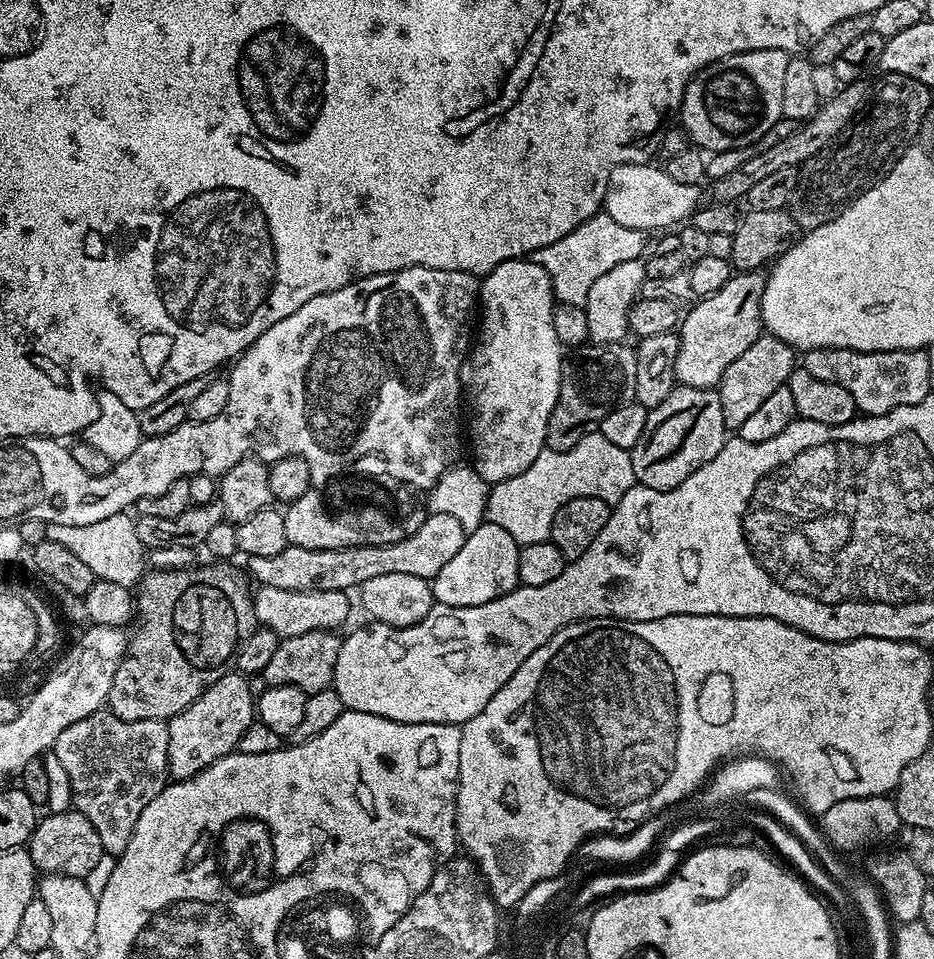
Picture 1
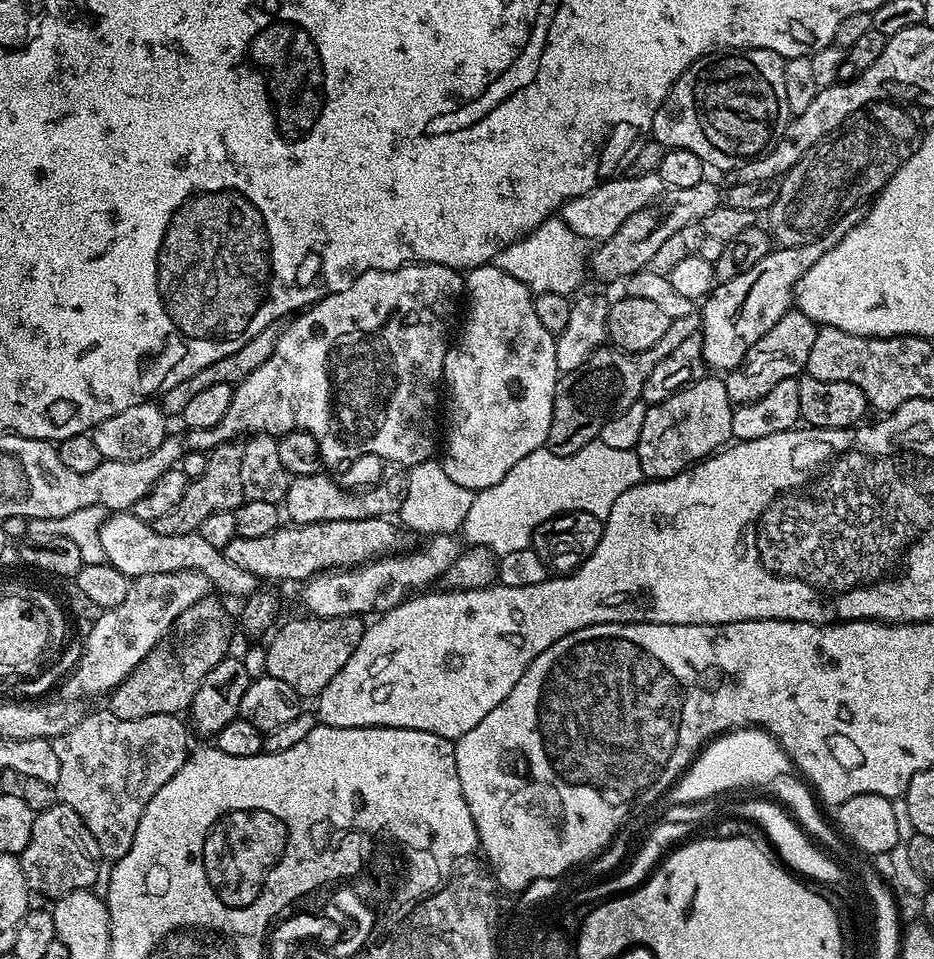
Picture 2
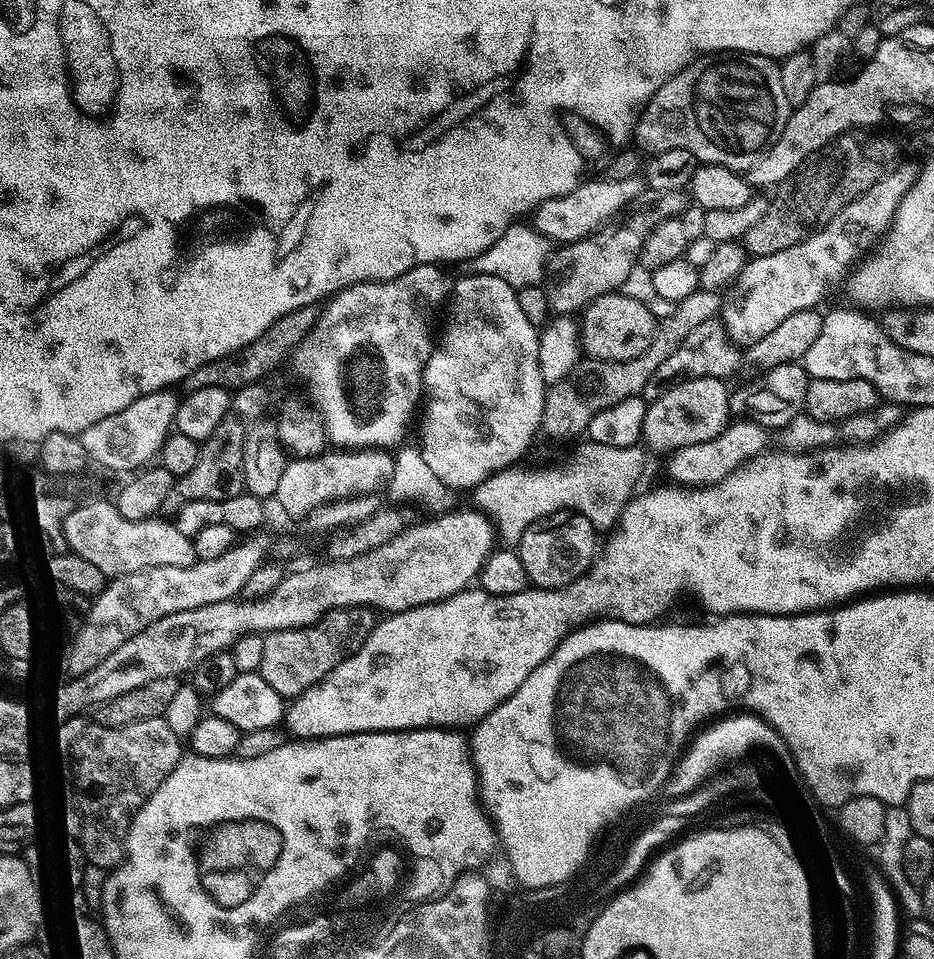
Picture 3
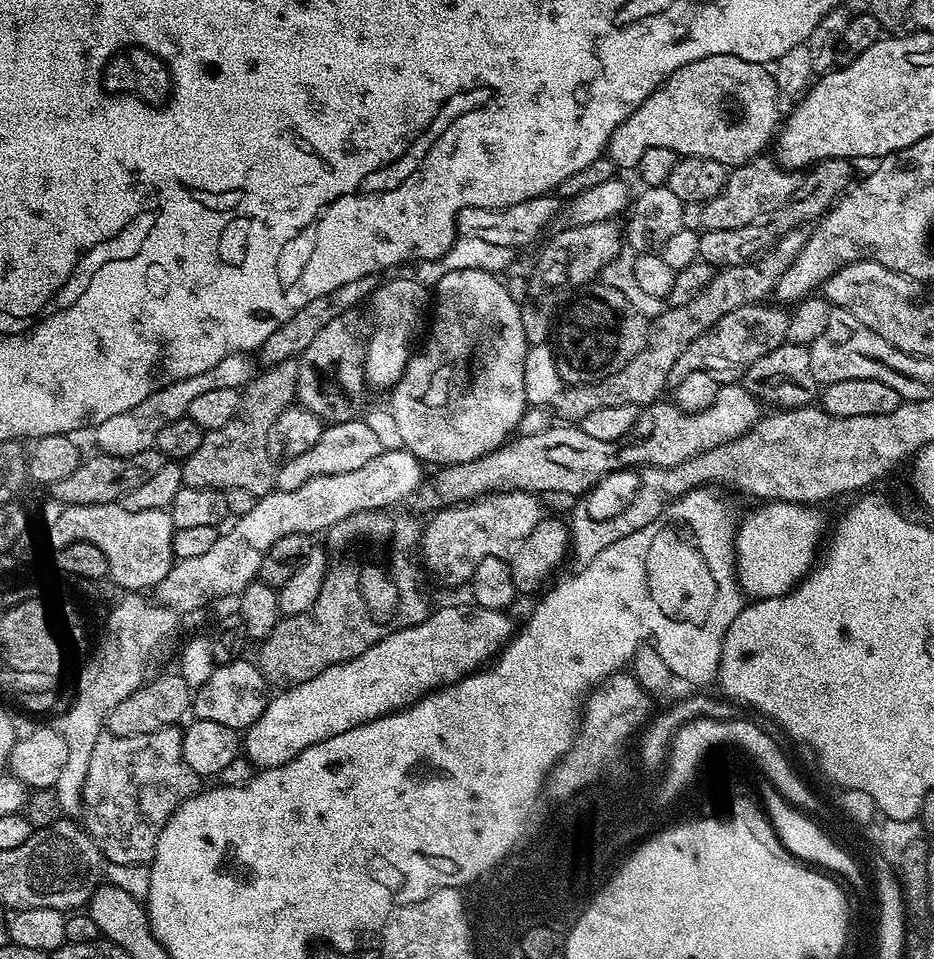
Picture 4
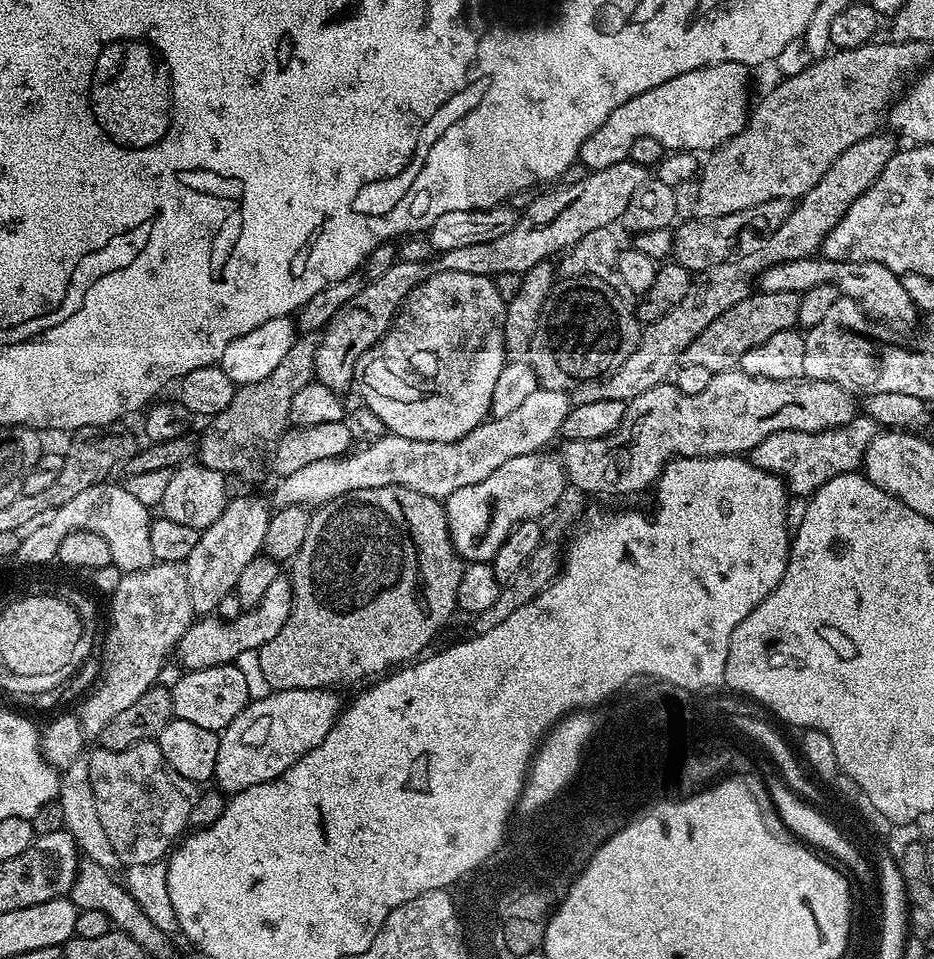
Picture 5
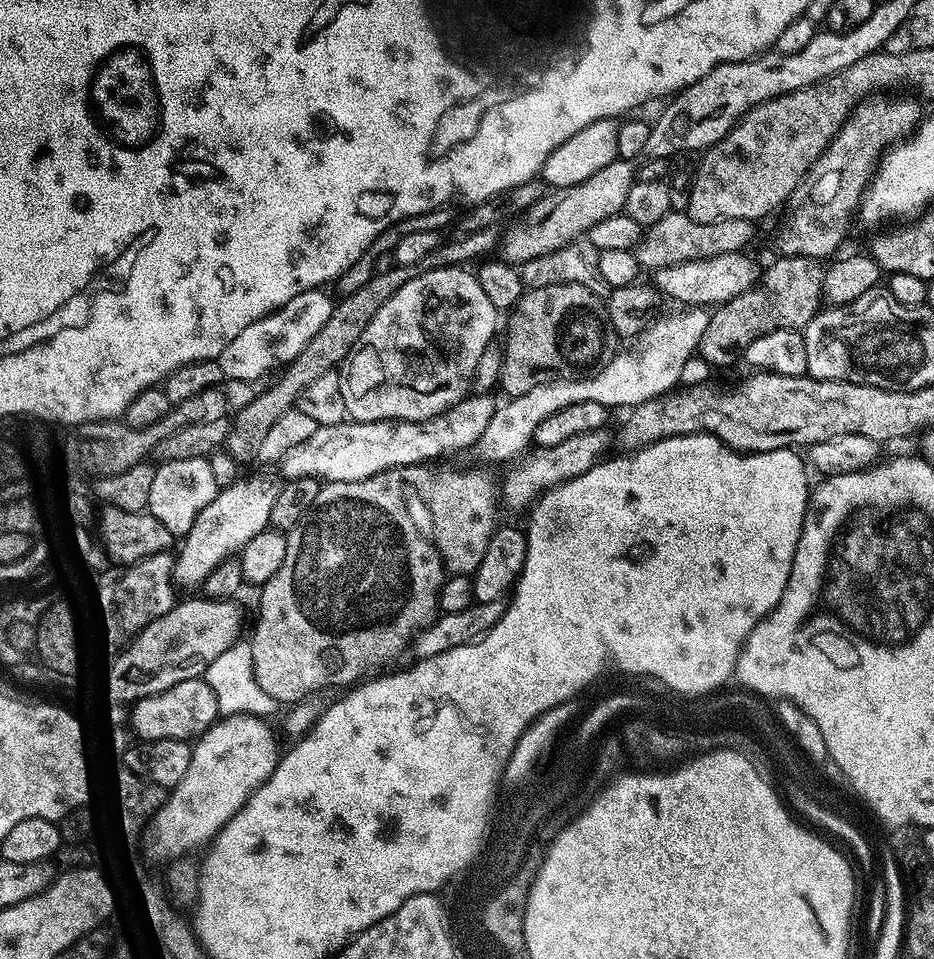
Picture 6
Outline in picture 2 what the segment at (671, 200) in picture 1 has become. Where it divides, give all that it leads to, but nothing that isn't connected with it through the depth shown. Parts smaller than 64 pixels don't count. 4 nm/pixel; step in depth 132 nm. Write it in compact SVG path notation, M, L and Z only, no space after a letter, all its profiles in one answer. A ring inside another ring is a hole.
M659 172L641 176L627 174L621 176L621 180L606 181L605 179L586 194L567 200L558 213L559 219L564 220L566 226L570 226L570 230L574 230L574 234L578 234L585 242L592 242L592 240L603 242L614 235L618 226L622 226L622 222L630 218L630 214L638 214L638 210L642 210L648 204L655 204L661 193L665 191Z

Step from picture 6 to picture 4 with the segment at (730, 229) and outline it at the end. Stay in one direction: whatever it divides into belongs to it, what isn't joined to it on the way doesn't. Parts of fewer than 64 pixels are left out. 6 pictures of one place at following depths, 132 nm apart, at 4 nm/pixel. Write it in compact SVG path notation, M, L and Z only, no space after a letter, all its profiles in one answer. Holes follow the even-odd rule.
M820 160L803 173L794 194L790 194L786 203L778 210L774 210L771 216L766 216L754 224L738 226L738 230L701 231L699 259L720 268L733 268L748 264L752 260L759 260L787 232L811 225L827 213L853 183L850 165L848 160Z

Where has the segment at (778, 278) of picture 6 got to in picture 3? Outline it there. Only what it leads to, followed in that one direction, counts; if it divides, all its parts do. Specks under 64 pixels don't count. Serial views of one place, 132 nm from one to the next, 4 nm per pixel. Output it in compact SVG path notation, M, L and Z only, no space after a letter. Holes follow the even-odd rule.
M723 319L707 320L702 322L702 326L697 326L695 330L670 354L670 358L664 359L662 366L650 374L650 382L646 382L642 393L645 401L651 402L662 398L666 390L670 390L675 384L681 384L694 378L718 378L727 381L728 376L732 376L742 364L742 348L733 340L728 332L727 326L724 325Z

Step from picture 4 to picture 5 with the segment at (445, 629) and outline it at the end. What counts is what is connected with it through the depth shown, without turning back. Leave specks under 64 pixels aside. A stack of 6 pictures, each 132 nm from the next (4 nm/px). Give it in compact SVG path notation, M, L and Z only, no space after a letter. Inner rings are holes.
M291 688L272 690L261 700L253 699L219 733L218 762L215 783L225 793L245 792L250 786L270 782L278 778L298 758L302 758L314 746L330 734L342 711L339 691L332 688Z

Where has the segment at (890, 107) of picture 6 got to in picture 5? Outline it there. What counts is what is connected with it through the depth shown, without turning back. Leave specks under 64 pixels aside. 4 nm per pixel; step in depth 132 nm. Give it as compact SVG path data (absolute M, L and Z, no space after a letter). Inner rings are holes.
M880 135L867 136L862 142L854 142L850 150L838 154L830 170L822 174L820 181L805 196L799 197L790 218L786 218L786 222L782 222L782 226L778 226L778 230L765 239L768 241L765 242L764 248L756 248L753 252L746 253L741 260L733 259L703 273L702 278L693 283L686 298L682 298L682 302L672 307L670 314L658 318L641 331L640 341L637 342L630 358L626 358L626 362L594 380L579 381L575 385L576 389L571 389L571 403L585 404L599 400L627 402L638 398L638 394L646 394L646 390L665 383L673 375L686 346L690 346L690 342L694 342L694 338L698 338L698 334L702 334L702 330L706 330L706 326L710 326L710 322L714 322L718 314L726 314L730 306L742 302L742 298L750 295L754 281L761 272L775 264L819 253L830 230L838 226L846 210L850 210L853 202L876 181L886 162L890 162L892 155L898 151L898 144L895 144L897 141L891 135Z

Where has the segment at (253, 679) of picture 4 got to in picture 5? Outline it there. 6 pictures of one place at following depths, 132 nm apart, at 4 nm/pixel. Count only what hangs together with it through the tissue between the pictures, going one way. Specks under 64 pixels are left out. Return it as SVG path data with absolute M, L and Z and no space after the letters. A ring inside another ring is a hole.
M235 663L229 664L220 664L210 666L206 669L198 669L196 671L185 671L183 673L184 677L181 678L180 681L177 682L176 685L171 685L170 691L172 696L172 715L177 720L185 720L186 722L194 722L194 726L206 726L206 730L210 730L214 733L219 733L225 726L227 726L230 722L234 722L234 718L238 718L238 714L241 712L245 706L250 703L250 695L248 696L248 676L243 672L242 669L236 668L238 667Z

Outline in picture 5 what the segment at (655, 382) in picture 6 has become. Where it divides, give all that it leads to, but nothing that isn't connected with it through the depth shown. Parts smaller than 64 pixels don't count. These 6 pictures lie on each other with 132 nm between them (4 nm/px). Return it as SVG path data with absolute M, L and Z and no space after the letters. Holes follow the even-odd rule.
M538 386L534 394L528 395L519 406L514 406L506 418L489 418L470 430L470 434L454 442L422 442L381 434L375 437L374 442L368 442L370 444L365 448L357 447L346 456L310 462L310 466L294 470L294 474L279 481L280 485L270 500L276 506L319 506L329 504L347 492L395 484L418 490L418 494L446 498L454 494L454 490L462 490L462 486L474 486L482 482L482 478L494 474L494 470L498 470L502 462L510 462L510 458L539 453L539 448L560 436L562 418L566 418L569 407L570 396L567 391L559 392L556 388Z

